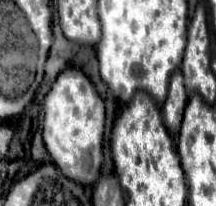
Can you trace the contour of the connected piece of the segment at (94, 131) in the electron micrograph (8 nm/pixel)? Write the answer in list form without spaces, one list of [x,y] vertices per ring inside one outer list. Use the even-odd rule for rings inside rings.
[[[81,68],[63,70],[51,90],[45,96],[45,118],[43,118],[43,142],[57,168],[79,184],[93,184],[99,176],[103,162],[103,126],[105,126],[105,104],[97,94],[93,82]]]

